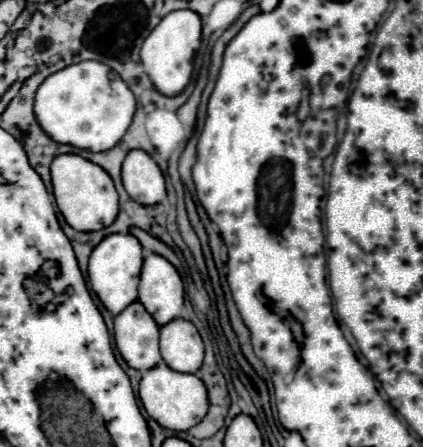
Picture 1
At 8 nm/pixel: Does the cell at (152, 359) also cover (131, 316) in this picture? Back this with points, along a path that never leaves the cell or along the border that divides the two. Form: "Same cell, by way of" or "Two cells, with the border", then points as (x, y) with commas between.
Same cell, by way of (138, 337)

